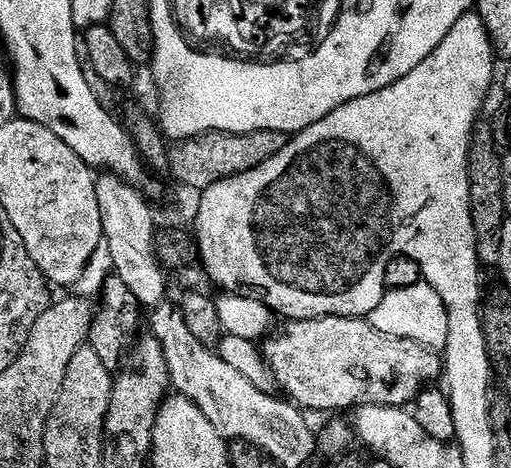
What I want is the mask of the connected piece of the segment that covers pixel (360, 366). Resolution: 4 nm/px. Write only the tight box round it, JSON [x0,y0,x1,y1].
[262,315,442,413]

